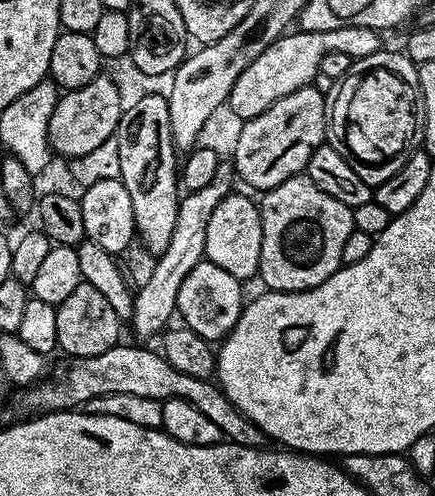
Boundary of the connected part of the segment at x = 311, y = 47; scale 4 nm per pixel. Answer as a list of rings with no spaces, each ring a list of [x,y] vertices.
[[[349,27],[348,29],[332,29],[328,33],[312,33],[301,29],[291,30],[281,35],[275,43],[268,45],[240,77],[236,77],[236,85],[232,85],[232,93],[228,100],[228,108],[238,121],[245,121],[267,111],[276,101],[296,93],[300,89],[311,86],[320,75],[320,61],[324,61],[324,53],[348,53],[351,61],[372,57],[383,50],[383,36],[372,29]]]

